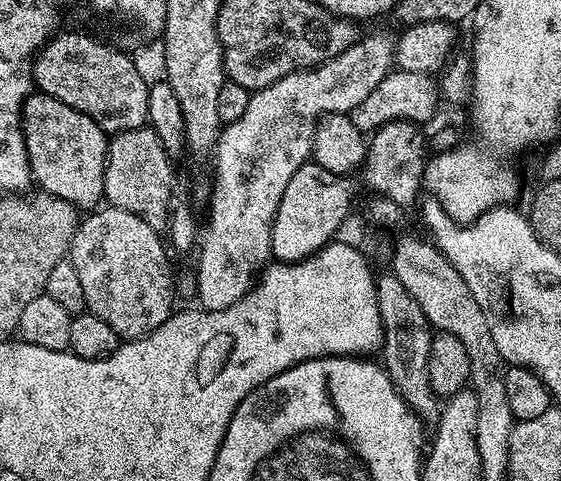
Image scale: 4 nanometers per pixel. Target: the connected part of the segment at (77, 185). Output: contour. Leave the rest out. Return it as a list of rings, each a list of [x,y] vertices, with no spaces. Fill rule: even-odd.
[[[38,90],[32,91],[23,104],[21,119],[32,181],[50,196],[61,198],[77,209],[94,209],[104,199],[103,187],[105,186],[105,166],[107,165],[108,133],[104,132],[101,126],[97,126],[97,122],[93,122],[93,118],[89,114],[81,114],[81,110],[73,110],[73,106],[65,106],[65,102],[47,96]]]

